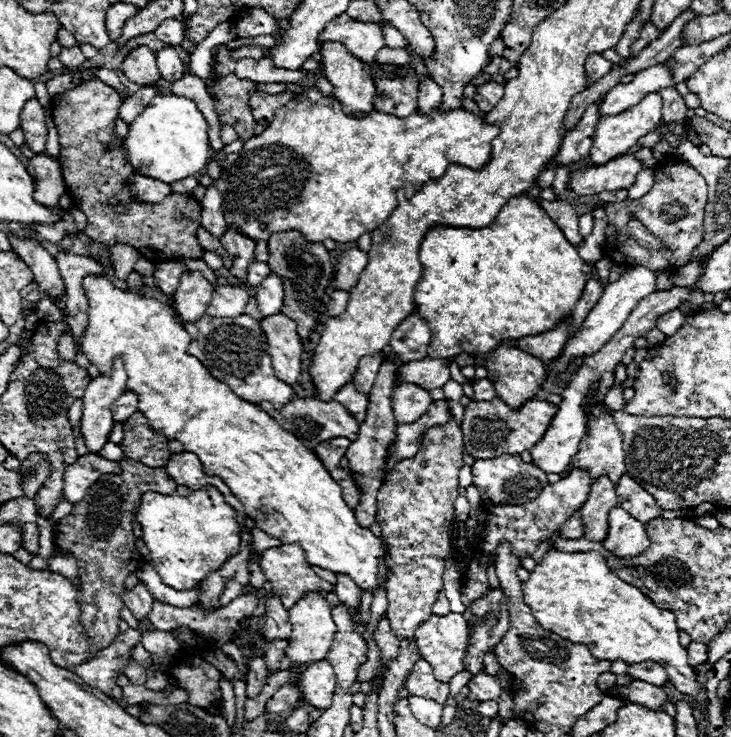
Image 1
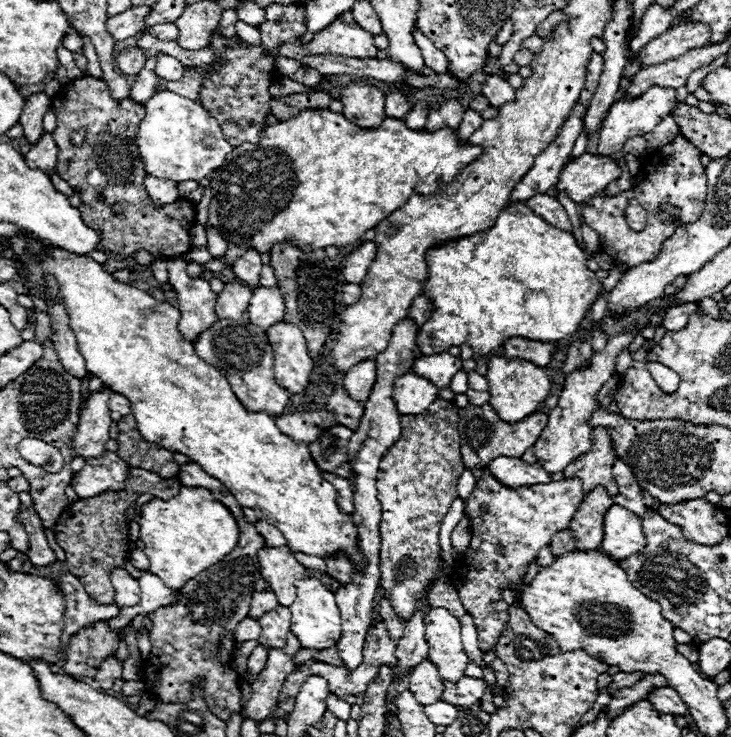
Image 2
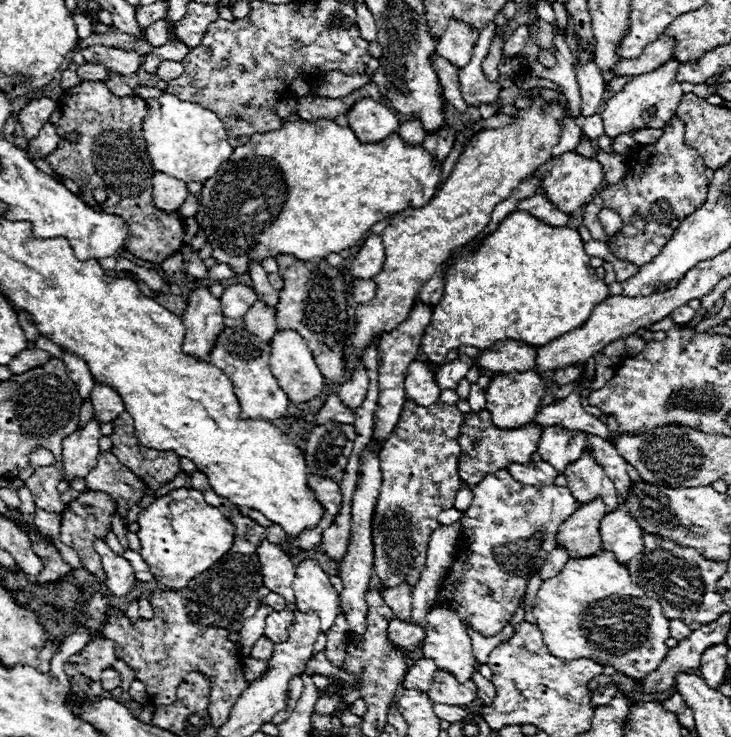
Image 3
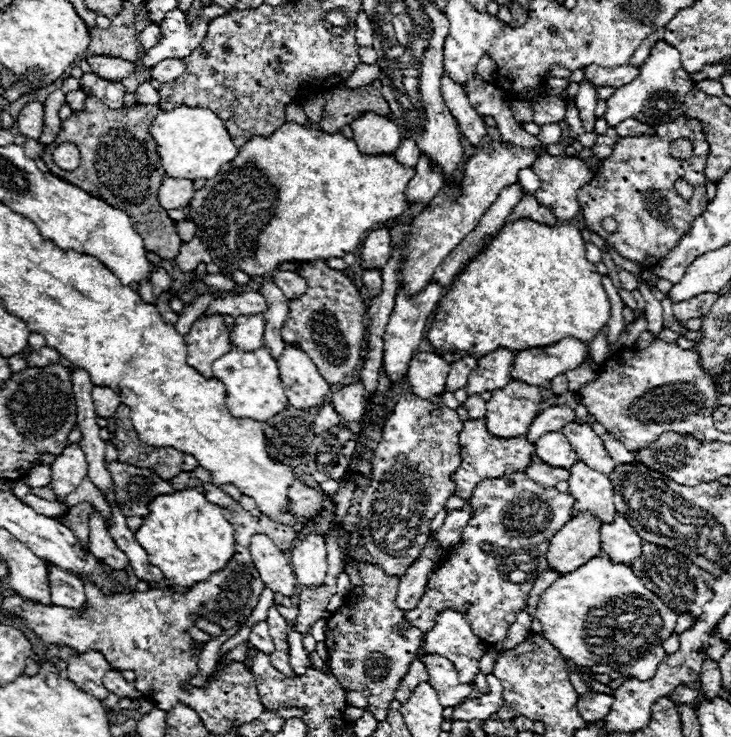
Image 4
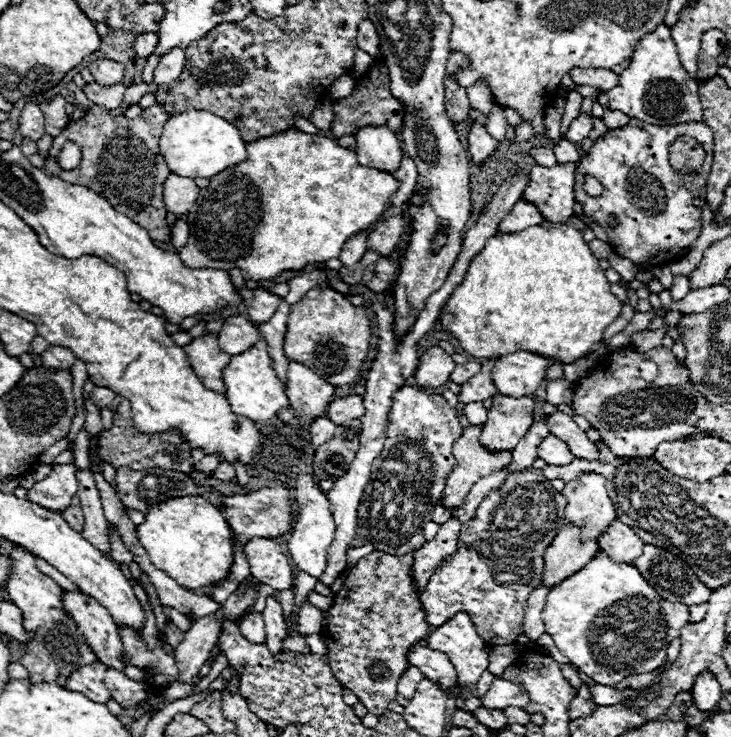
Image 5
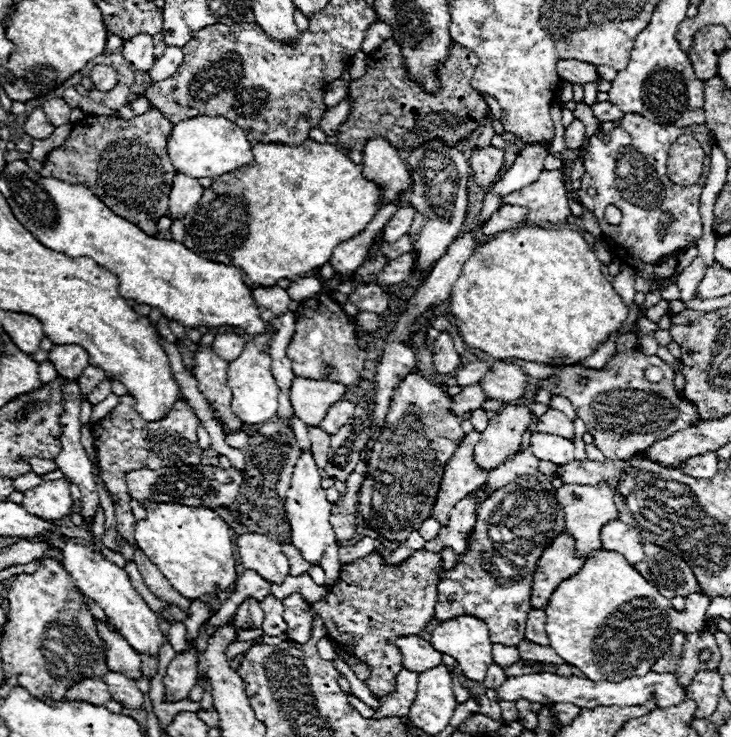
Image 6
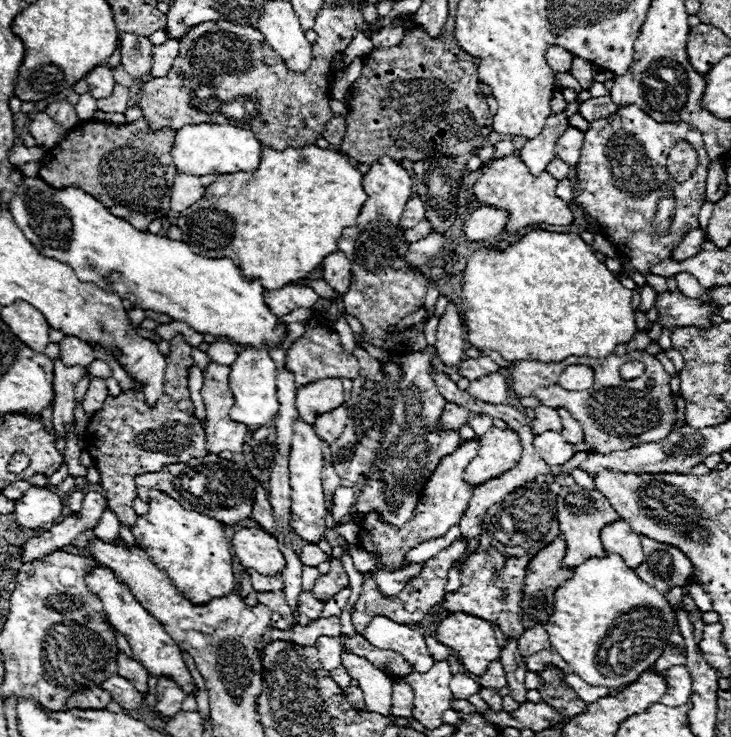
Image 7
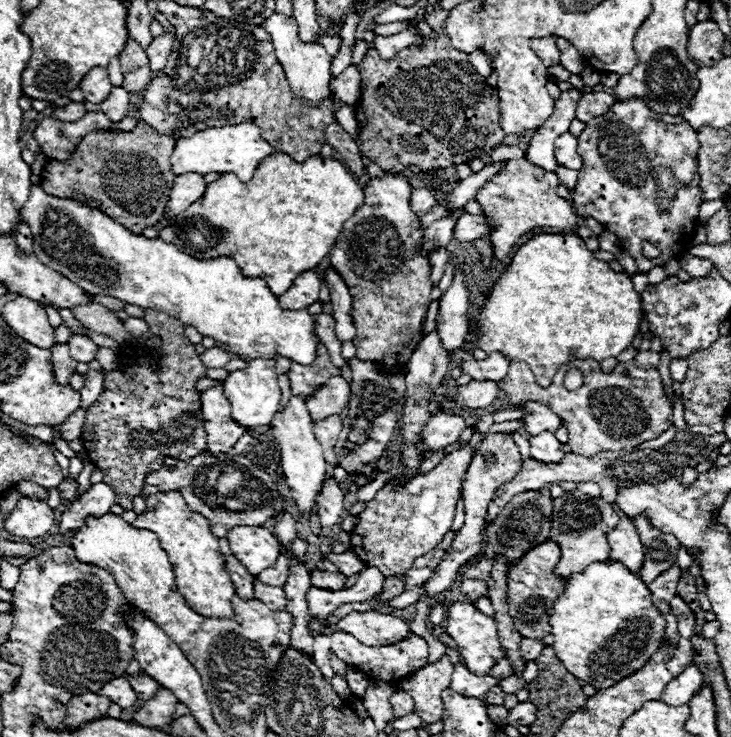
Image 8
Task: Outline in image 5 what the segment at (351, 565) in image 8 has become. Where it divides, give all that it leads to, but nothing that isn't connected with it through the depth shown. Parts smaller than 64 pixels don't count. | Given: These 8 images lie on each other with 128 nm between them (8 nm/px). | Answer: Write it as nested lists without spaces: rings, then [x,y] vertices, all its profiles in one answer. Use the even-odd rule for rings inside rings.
[[[200,336],[194,338],[188,346],[184,346],[186,360],[190,360],[190,366],[202,380],[202,384],[208,390],[214,390],[218,394],[226,396],[226,386],[222,382],[222,368],[230,360],[228,354],[224,354],[218,348],[218,336]],[[308,600],[302,604],[300,612],[298,612],[298,626],[302,634],[312,634],[312,632],[320,632],[322,628],[322,610],[318,610],[316,606],[312,606]]]

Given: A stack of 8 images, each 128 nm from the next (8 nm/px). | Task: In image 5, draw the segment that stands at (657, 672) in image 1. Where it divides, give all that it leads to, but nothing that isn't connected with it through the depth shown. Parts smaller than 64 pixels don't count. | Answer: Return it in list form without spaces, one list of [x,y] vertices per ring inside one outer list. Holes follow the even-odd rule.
[[[580,686],[578,694],[574,696],[574,700],[568,706],[570,718],[574,720],[574,718],[586,718],[586,716],[590,716],[592,710],[594,710],[594,706],[596,704],[590,700],[590,692],[586,690],[586,686]]]

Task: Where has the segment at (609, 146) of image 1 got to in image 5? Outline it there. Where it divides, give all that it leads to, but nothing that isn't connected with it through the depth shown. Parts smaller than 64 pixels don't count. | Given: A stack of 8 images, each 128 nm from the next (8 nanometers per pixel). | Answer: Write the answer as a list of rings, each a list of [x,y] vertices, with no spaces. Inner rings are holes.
[[[662,22],[654,32],[642,36],[628,68],[618,76],[618,86],[606,92],[610,110],[620,110],[630,118],[640,118],[658,126],[702,122],[702,104],[698,100],[700,82],[690,78],[686,68],[680,64],[670,30],[672,28]]]

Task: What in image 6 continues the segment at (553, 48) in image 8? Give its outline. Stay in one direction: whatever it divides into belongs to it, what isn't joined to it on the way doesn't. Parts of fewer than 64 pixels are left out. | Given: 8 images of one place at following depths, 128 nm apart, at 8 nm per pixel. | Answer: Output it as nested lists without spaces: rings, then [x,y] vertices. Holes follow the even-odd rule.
[[[558,60],[558,74],[562,80],[566,82],[576,82],[576,84],[584,84],[584,82],[598,82],[598,74],[596,68],[586,64],[586,62],[574,62],[574,60]]]

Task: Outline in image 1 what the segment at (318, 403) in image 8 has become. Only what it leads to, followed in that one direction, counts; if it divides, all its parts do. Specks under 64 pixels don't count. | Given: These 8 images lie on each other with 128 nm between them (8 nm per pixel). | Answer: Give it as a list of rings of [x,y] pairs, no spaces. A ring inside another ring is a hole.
[[[276,314],[264,318],[260,324],[270,346],[268,352],[274,360],[274,372],[282,382],[290,382],[290,386],[296,384],[302,374],[302,340],[296,322]]]

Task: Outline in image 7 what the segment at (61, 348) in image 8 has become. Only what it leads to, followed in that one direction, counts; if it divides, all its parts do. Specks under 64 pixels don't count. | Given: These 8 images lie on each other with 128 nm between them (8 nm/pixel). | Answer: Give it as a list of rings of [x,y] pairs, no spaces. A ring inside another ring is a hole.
[[[54,358],[54,428],[60,434],[70,430],[70,422],[74,418],[74,386],[86,372],[82,366],[64,366],[60,358]]]

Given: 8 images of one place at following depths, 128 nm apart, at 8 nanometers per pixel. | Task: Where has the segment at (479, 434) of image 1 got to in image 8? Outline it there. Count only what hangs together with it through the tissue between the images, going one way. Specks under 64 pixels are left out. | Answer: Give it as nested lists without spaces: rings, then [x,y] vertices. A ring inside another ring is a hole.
[[[462,446],[460,450],[446,454],[444,460],[430,472],[414,476],[404,484],[390,482],[382,490],[378,490],[378,494],[370,502],[366,502],[364,512],[350,532],[350,546],[364,566],[374,566],[382,570],[382,574],[386,574],[382,594],[378,594],[382,602],[388,602],[406,590],[402,574],[406,574],[406,570],[414,566],[416,558],[436,548],[442,542],[444,534],[450,530],[456,502],[462,492],[460,482],[472,456],[472,448]]]

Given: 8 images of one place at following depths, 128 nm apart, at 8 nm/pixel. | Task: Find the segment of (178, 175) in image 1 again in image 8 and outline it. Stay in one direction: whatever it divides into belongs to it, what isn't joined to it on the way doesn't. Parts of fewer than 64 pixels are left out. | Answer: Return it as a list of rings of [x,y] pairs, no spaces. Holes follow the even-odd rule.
[[[250,122],[242,124],[226,124],[220,128],[206,128],[202,132],[196,132],[190,138],[180,138],[176,142],[174,154],[170,158],[174,174],[186,174],[186,172],[198,172],[198,174],[208,174],[208,172],[218,172],[218,174],[236,174],[242,182],[250,182],[254,170],[258,164],[272,156],[276,148],[272,148],[262,136],[258,126]]]

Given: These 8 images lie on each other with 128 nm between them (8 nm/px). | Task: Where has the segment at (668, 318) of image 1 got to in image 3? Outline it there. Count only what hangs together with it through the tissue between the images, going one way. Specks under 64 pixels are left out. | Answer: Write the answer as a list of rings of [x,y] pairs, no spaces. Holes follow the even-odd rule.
[[[700,298],[698,300],[694,300],[694,302],[688,302],[686,306],[680,306],[678,310],[674,310],[674,314],[670,314],[672,316],[672,320],[676,320],[676,324],[686,324],[686,322],[690,322],[692,318],[694,318],[694,314],[700,310]]]

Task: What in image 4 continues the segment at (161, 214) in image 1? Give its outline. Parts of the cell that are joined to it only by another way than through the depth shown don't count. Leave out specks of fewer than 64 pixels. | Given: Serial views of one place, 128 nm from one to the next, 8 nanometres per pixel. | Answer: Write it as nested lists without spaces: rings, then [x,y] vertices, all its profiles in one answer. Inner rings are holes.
[[[90,96],[82,112],[74,112],[68,120],[62,122],[58,138],[44,148],[42,160],[46,162],[48,170],[54,176],[74,186],[80,186],[88,194],[102,198],[104,202],[108,202],[110,206],[118,210],[124,210],[126,214],[132,214],[130,218],[134,226],[138,226],[136,230],[144,238],[146,250],[162,258],[174,258],[182,246],[182,240],[176,234],[174,220],[170,220],[166,210],[158,206],[158,186],[162,184],[162,178],[166,176],[166,172],[162,170],[158,152],[156,152],[156,142],[150,134],[150,122],[154,122],[158,112],[160,108],[156,104],[136,104],[134,108],[124,106],[118,110],[110,110],[102,102],[98,102],[94,96]],[[62,142],[72,142],[80,148],[82,162],[74,172],[66,172],[58,168],[52,160],[54,148]],[[144,214],[162,214],[162,216],[144,216]]]

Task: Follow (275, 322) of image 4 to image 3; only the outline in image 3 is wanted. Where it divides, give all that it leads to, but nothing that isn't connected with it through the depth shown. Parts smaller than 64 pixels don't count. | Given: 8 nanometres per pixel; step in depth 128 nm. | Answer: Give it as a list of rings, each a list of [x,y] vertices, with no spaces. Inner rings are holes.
[[[252,264],[250,266],[250,278],[252,278],[252,290],[258,294],[258,298],[270,302],[270,306],[276,308],[278,300],[280,300],[280,292],[274,290],[268,282],[268,274],[264,272],[264,268],[260,264]]]

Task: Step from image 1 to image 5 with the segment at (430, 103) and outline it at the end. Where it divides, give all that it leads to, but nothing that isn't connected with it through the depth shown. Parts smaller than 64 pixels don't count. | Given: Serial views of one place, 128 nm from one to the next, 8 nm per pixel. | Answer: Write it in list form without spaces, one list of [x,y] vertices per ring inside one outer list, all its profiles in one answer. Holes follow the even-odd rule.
[[[408,156],[402,158],[402,164],[396,170],[394,178],[398,180],[398,190],[390,198],[390,208],[400,208],[410,198],[410,194],[412,194],[412,190],[416,186],[416,178],[418,178],[416,164],[412,162],[412,158],[408,158]]]

